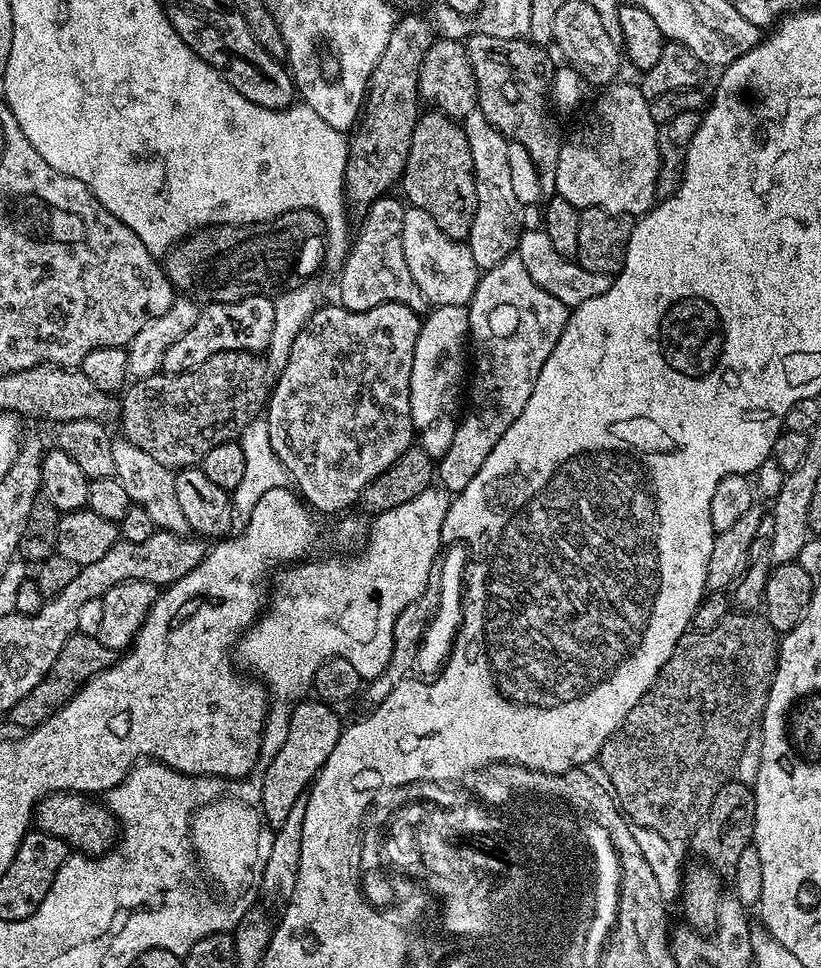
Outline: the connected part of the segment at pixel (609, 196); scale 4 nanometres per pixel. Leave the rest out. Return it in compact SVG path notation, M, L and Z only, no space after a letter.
M609 85L596 104L596 116L581 132L560 147L555 168L556 193L577 207L600 208L616 215L638 218L655 205L660 155L657 148L657 125L650 116L649 101L639 85Z

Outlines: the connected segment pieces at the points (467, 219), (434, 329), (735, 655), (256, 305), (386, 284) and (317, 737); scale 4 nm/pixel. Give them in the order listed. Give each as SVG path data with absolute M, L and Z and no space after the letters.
M428 110L416 121L402 177L403 188L403 199L411 207L426 210L426 214L430 214L434 222L438 222L438 230L442 230L442 234L455 240L467 241L478 206L476 175L470 142L463 127L451 116Z
M465 305L436 306L423 317L418 342L414 342L414 366L410 370L410 414L418 447L434 458L444 456L446 450L450 450L450 442L454 442L458 413L462 408L460 387L466 384L464 347L469 344Z
M733 611L726 618L722 618L722 622L718 622L718 626L714 626L714 630L705 632L689 630L680 639L678 646L674 646L674 654L670 654L670 658L656 675L644 697L636 703L634 710L630 710L630 714L626 714L620 728L614 730L614 734L610 734L610 738L600 747L598 765L600 764L601 770L604 771L603 779L620 811L635 827L654 830L654 834L662 834L662 838L681 842L680 840L687 841L698 826L698 822L702 822L702 818L706 818L714 798L718 798L718 790L722 790L722 786L726 786L735 777L738 758L742 758L742 750L746 750L746 742L750 738L750 734L757 731L758 725L761 723L764 707L768 701L768 691L776 673L776 663L780 657L780 642L781 637L776 629L770 626L770 622L763 615Z
M251 296L229 304L209 304L201 307L198 322L194 322L194 326L190 326L190 330L186 330L186 334L182 334L170 350L166 350L163 371L188 372L191 368L202 366L206 358L223 352L263 353L270 346L270 334L274 334L274 303L267 296Z
M392 194L381 196L368 207L368 213L362 218L361 224L364 225L357 236L355 233L348 255L343 257L339 303L355 312L370 310L383 304L401 304L417 314L429 311L428 300L422 290L418 290L418 282L414 282L410 266L406 266L406 254L402 250L402 218L405 205L394 197Z
M304 698L295 709L291 709L288 717L288 733L286 742L274 754L274 758L267 761L264 776L259 777L262 808L265 811L266 822L277 830L289 817L294 802L302 798L311 789L312 781L319 776L325 762L330 758L334 746L338 746L342 723L335 707L315 698Z

